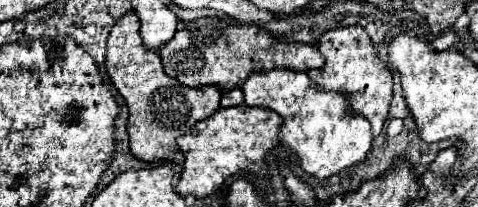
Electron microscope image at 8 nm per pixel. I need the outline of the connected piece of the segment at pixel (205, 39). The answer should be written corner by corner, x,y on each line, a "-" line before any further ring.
203,17
197,19
193,23
181,23
177,33
173,35
173,39
169,43
165,43
165,47
159,49
165,73
173,79
177,79
183,85
189,87
203,87
203,85
219,85
225,91
241,87
247,79
247,75
251,73
251,69
255,71
269,71
269,69
291,69
291,71
311,71
311,69
319,69
325,59
319,53
319,49
315,45
307,45
307,43
297,43
297,41
277,41
269,31
265,31
263,27
255,27
255,25
229,25
225,21
219,21
217,17

